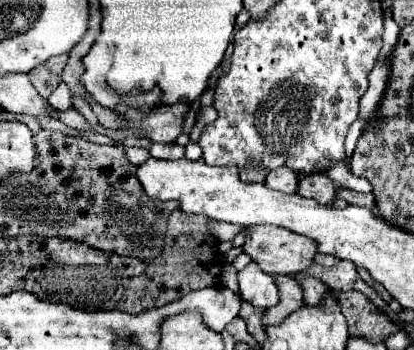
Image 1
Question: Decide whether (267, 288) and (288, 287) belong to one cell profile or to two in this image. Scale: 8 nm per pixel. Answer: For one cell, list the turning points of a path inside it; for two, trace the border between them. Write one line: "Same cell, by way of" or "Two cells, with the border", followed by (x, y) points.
Two cells, with the border (265, 310), (270, 309), (271, 307), (274, 307), (275, 305), (277, 305), (277, 303), (279, 303), (279, 288), (274, 276)

